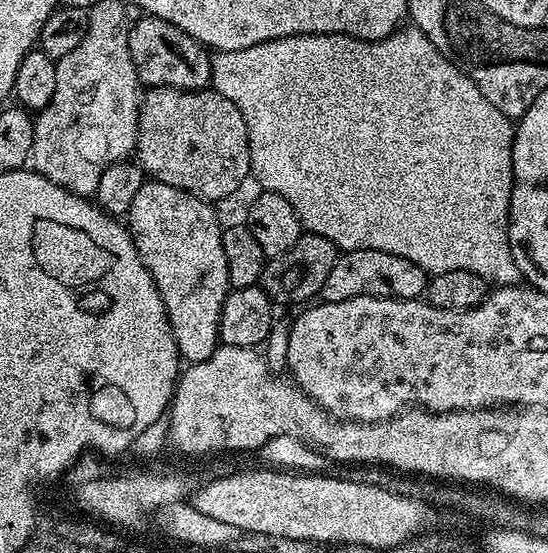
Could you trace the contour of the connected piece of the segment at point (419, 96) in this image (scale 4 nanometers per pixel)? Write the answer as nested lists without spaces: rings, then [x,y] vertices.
[[[409,24],[377,42],[365,42],[350,34],[296,34],[267,40],[251,48],[239,48],[235,52],[216,51],[211,63],[212,89],[231,100],[231,104],[243,112],[243,124],[247,124],[249,137],[249,168],[252,177],[257,177],[262,191],[270,190],[283,196],[283,200],[295,208],[302,227],[308,233],[331,240],[331,244],[335,244],[341,252],[378,250],[403,256],[403,260],[419,264],[419,268],[423,268],[429,276],[462,270],[479,276],[494,287],[515,286],[522,281],[519,264],[515,264],[515,256],[511,256],[509,247],[514,123],[503,112],[499,112],[499,108],[495,108],[495,104],[491,104],[491,100],[487,100],[476,84],[454,62],[447,60],[439,48],[431,44],[431,40],[427,40],[422,30]]]

